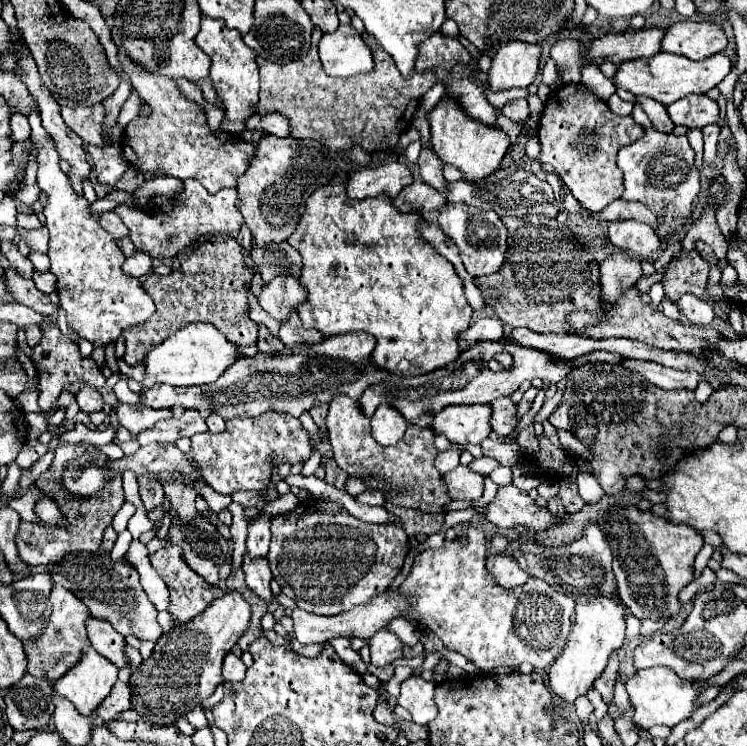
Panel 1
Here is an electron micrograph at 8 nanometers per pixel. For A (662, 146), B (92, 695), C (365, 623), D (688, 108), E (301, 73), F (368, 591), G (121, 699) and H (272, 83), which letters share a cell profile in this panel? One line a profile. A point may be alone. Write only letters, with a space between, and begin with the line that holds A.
A
B
C
D
E H
F
G

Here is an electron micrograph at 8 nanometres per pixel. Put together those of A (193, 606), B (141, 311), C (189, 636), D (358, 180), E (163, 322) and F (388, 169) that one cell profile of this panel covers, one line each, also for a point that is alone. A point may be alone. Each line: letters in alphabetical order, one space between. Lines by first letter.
A
B
C
D F
E

